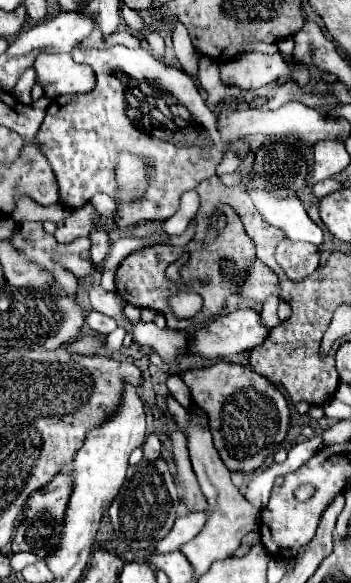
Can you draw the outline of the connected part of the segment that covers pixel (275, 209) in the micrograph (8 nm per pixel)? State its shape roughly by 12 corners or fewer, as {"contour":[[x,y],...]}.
{"contour":[[252,158],[240,162],[240,186],[266,222],[294,242],[320,246],[322,230],[298,198],[276,200],[268,190],[248,190]]}

